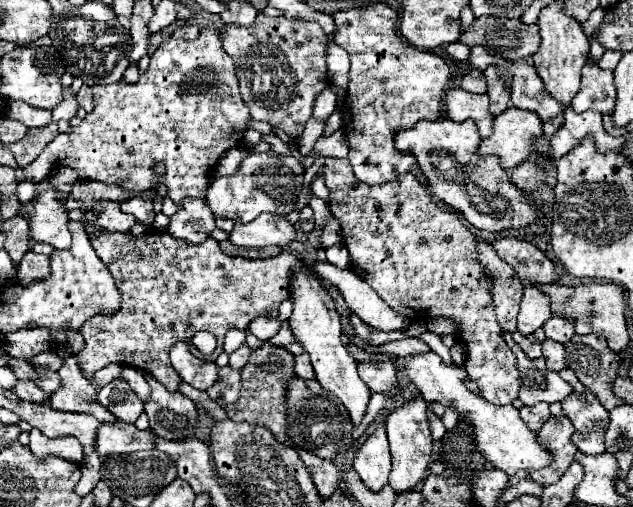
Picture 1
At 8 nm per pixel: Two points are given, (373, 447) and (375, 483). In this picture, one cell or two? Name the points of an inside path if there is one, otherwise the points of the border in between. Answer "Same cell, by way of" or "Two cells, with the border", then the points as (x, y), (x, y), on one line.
Same cell, by way of (372, 465)

